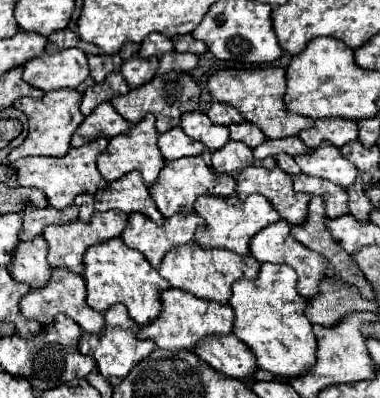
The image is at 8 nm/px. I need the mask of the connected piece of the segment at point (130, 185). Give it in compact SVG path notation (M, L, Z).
M128 172L116 182L110 182L106 188L100 188L94 194L96 212L104 210L122 210L126 214L142 212L152 218L158 226L164 224L164 216L158 212L156 204L148 194L148 186L144 184L140 172Z

